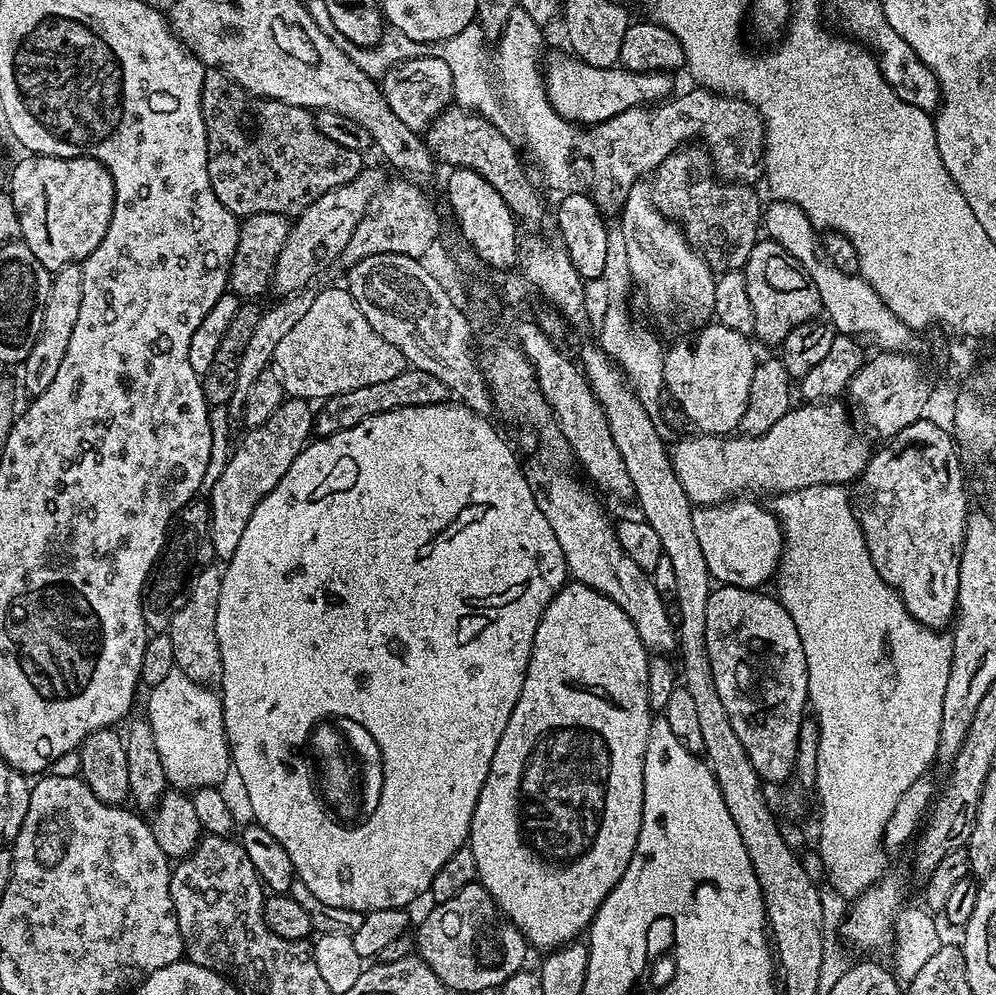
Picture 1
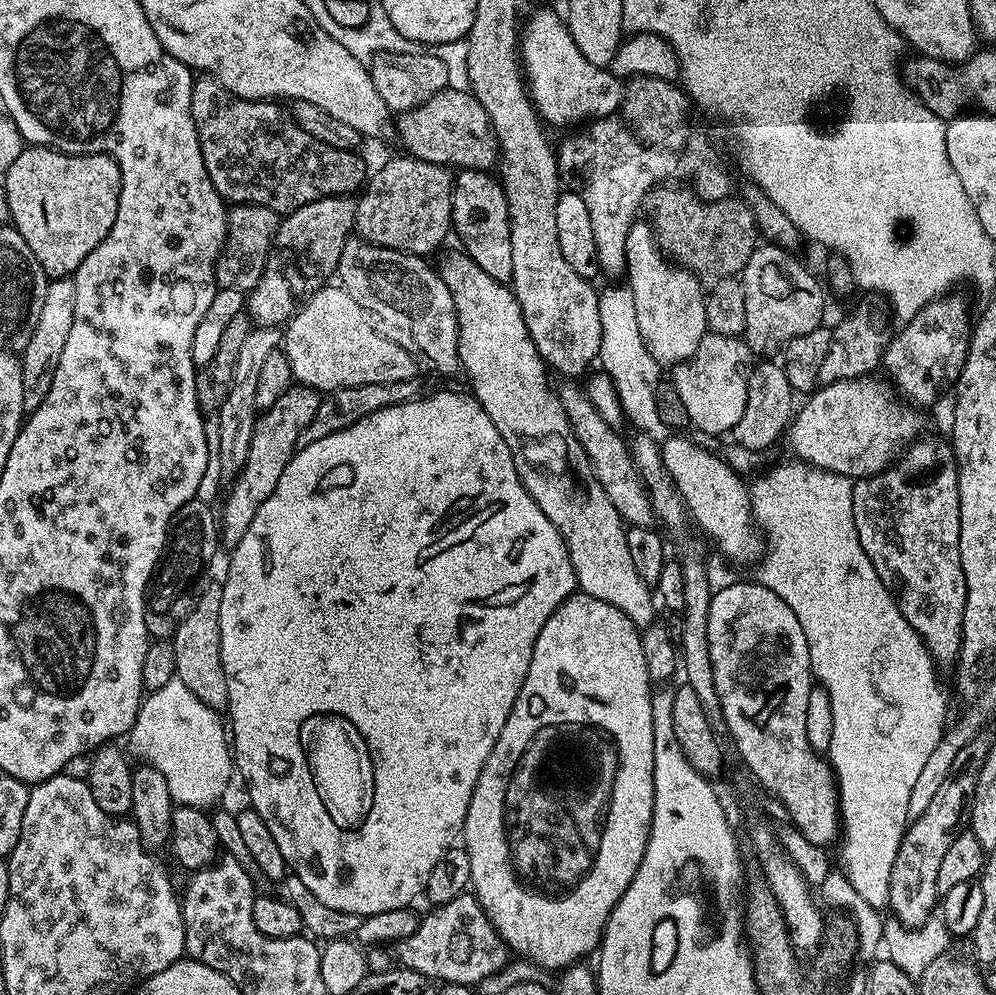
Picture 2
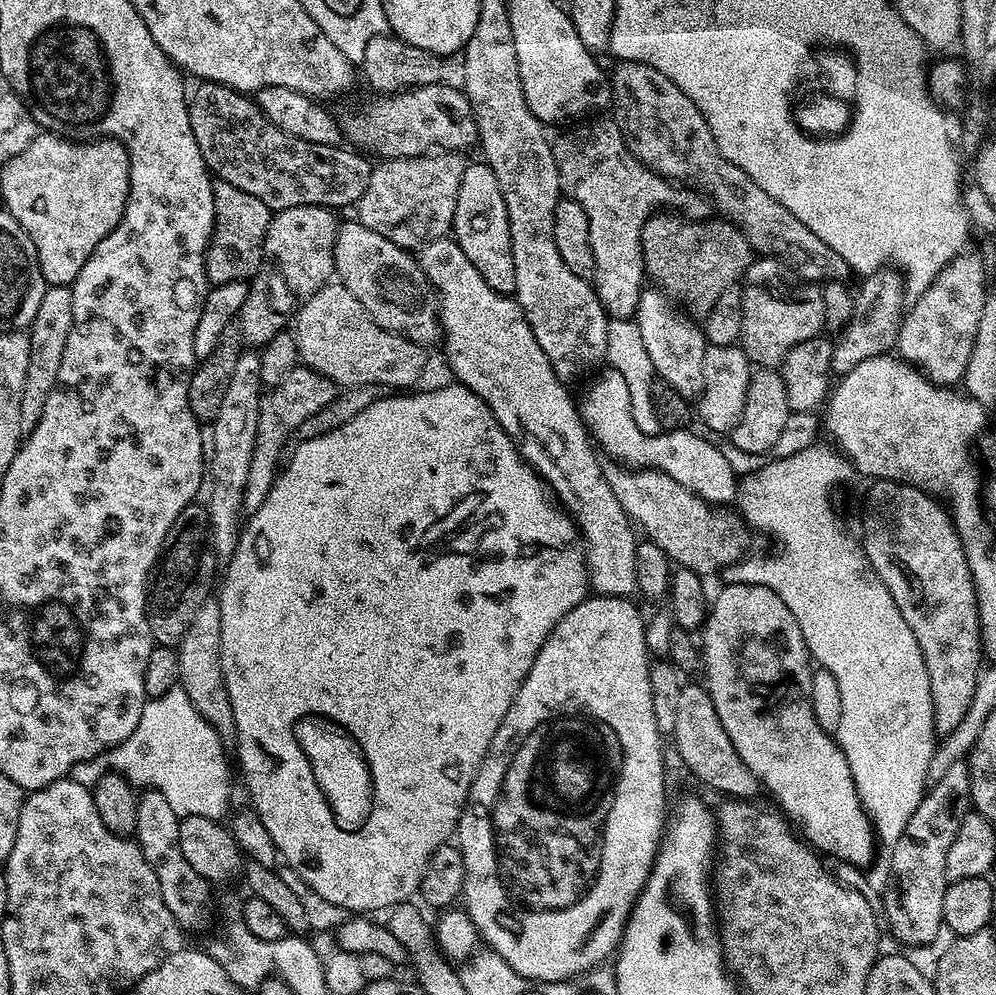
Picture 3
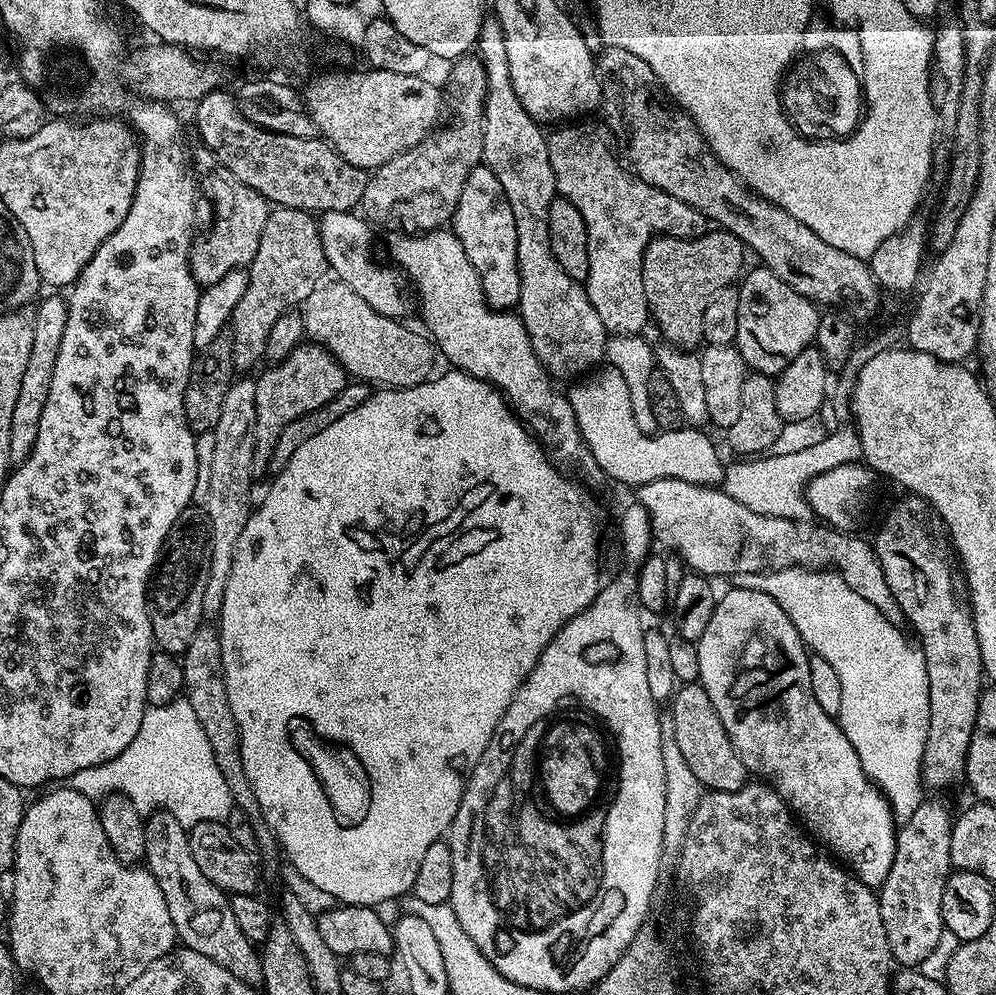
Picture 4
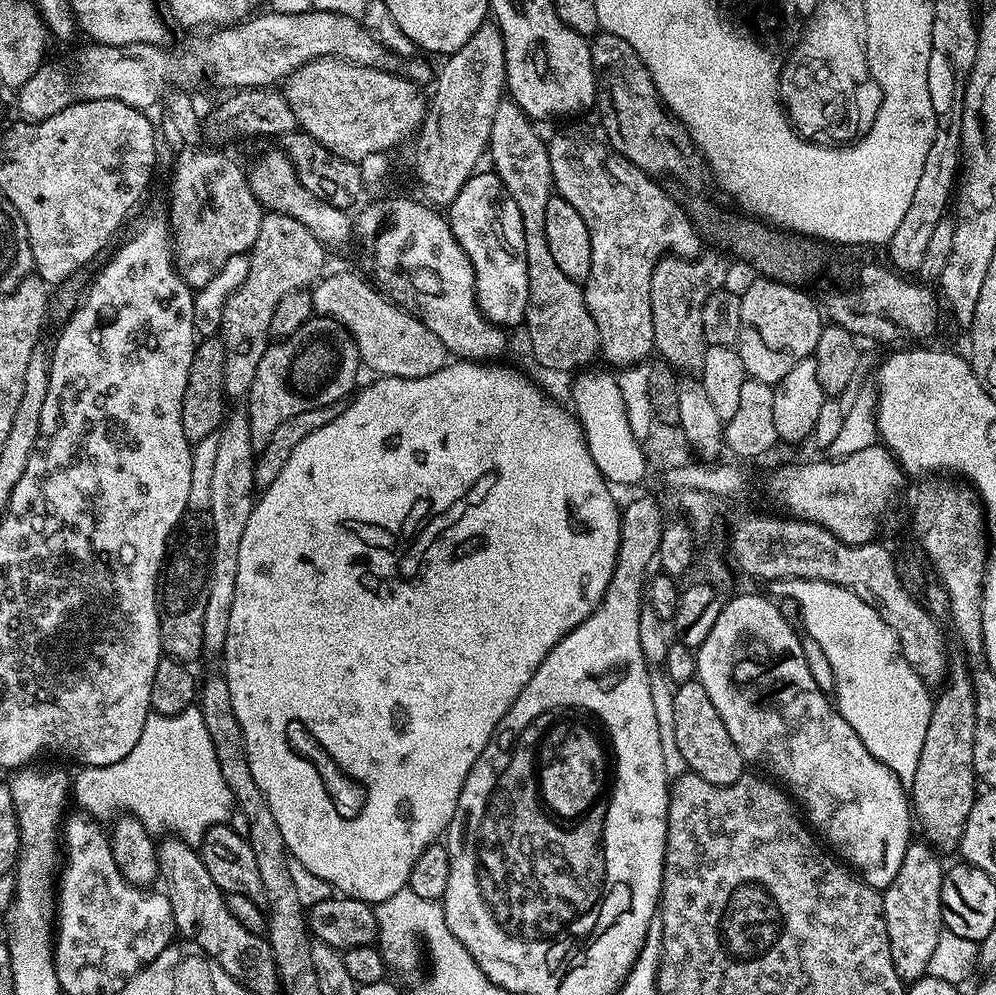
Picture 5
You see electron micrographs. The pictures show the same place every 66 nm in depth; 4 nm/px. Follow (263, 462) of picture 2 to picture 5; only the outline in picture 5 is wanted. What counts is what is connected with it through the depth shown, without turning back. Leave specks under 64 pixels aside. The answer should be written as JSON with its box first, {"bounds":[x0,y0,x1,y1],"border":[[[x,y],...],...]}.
{"bounds":[246,315,361,449],"border":[[[313,315],[311,320],[298,326],[294,334],[269,343],[246,397],[253,449],[264,448],[286,418],[327,404],[340,404],[357,387],[356,371],[361,368],[356,341],[339,322],[327,316]]]}

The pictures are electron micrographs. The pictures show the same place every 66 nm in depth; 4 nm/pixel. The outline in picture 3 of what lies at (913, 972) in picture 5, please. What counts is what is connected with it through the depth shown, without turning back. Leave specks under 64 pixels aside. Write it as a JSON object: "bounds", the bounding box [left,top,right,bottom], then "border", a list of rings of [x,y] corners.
{"bounds":[882,760,971,949],"border":[[[964,760],[956,761],[946,771],[944,777],[935,780],[925,791],[924,797],[918,802],[918,810],[910,814],[910,822],[906,822],[906,830],[902,830],[902,838],[898,838],[898,842],[890,849],[892,861],[887,861],[886,864],[888,883],[882,892],[884,895],[882,916],[886,921],[887,931],[889,928],[893,938],[901,940],[909,949],[931,943],[938,928],[944,925],[942,902],[950,883],[946,874],[946,854],[950,851],[950,842],[954,842],[954,834],[958,834],[958,826],[962,826],[964,817],[970,811],[971,799],[968,765]]]}

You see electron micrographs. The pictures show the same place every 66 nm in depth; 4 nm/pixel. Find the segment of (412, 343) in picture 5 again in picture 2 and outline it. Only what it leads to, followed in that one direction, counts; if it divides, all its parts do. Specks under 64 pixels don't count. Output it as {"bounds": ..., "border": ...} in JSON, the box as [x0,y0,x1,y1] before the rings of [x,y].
{"bounds":[282,286,418,394],"border":[[[339,286],[322,287],[297,307],[296,315],[283,329],[282,351],[290,362],[293,381],[303,384],[306,388],[315,388],[321,394],[337,392],[346,386],[366,386],[366,382],[406,382],[415,380],[418,376],[416,357],[411,352],[402,350],[398,342],[385,336],[364,308],[358,306],[354,298],[350,298],[345,288]]]}

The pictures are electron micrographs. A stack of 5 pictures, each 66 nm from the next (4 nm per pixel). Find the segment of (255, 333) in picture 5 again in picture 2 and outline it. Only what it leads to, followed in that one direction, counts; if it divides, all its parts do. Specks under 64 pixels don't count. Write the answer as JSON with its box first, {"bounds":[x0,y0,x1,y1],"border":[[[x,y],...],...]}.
{"bounds":[246,196,356,328],"border":[[[327,196],[318,202],[310,202],[298,210],[287,213],[281,219],[272,252],[264,267],[258,286],[246,296],[246,311],[252,317],[253,325],[261,328],[280,328],[296,315],[298,305],[313,292],[325,287],[337,271],[344,244],[350,239],[356,223],[356,200],[352,196]]]}

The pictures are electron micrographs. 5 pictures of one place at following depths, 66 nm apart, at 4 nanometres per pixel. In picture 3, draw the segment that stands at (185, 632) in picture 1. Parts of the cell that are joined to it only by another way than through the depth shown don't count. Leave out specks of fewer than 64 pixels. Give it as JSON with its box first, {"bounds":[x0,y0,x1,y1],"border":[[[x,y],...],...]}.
{"bounds":[176,598,236,746],"border":[[[209,598],[198,606],[198,614],[194,614],[194,622],[186,630],[186,634],[180,639],[176,648],[178,658],[178,674],[180,683],[178,687],[184,691],[186,698],[194,702],[194,710],[214,726],[220,741],[225,746],[231,745],[236,739],[236,723],[234,722],[234,710],[230,706],[230,694],[226,690],[226,682],[222,674],[222,658],[220,647],[222,646],[222,610],[220,601]]]}

